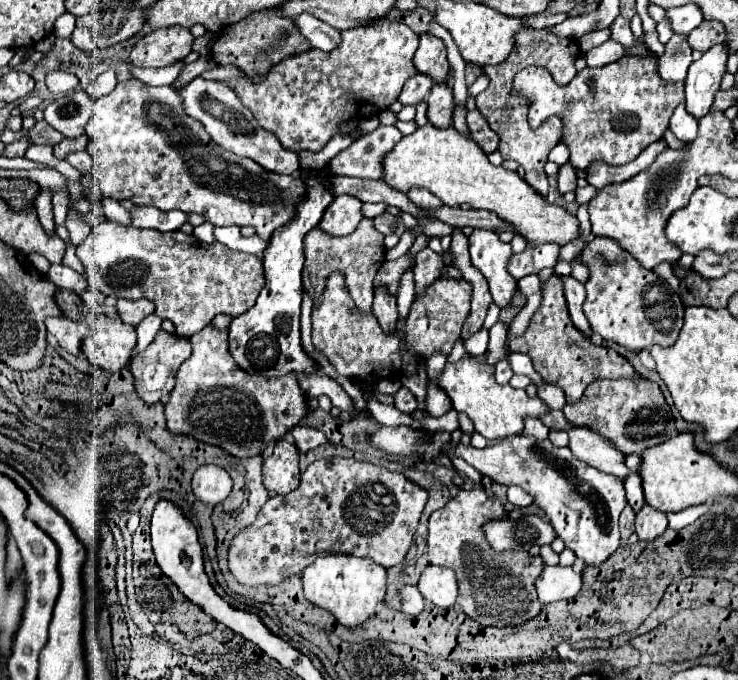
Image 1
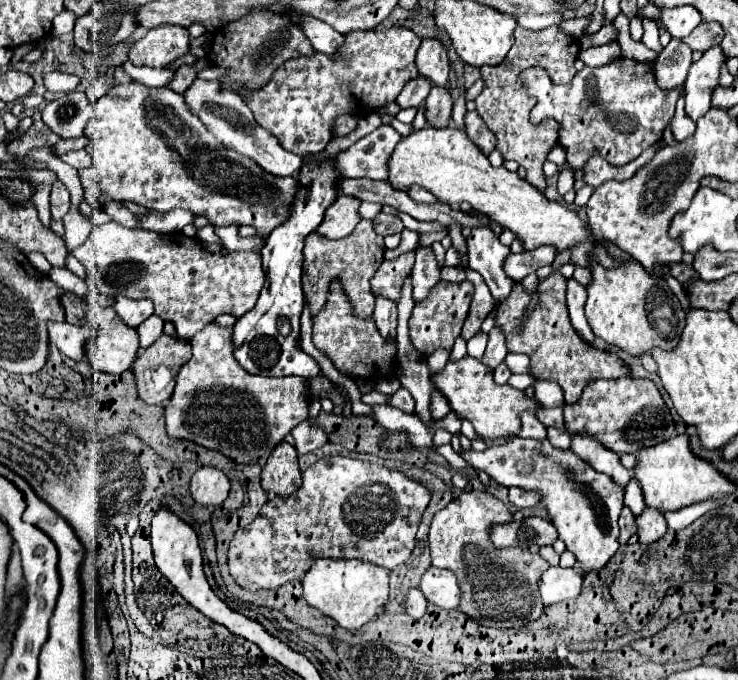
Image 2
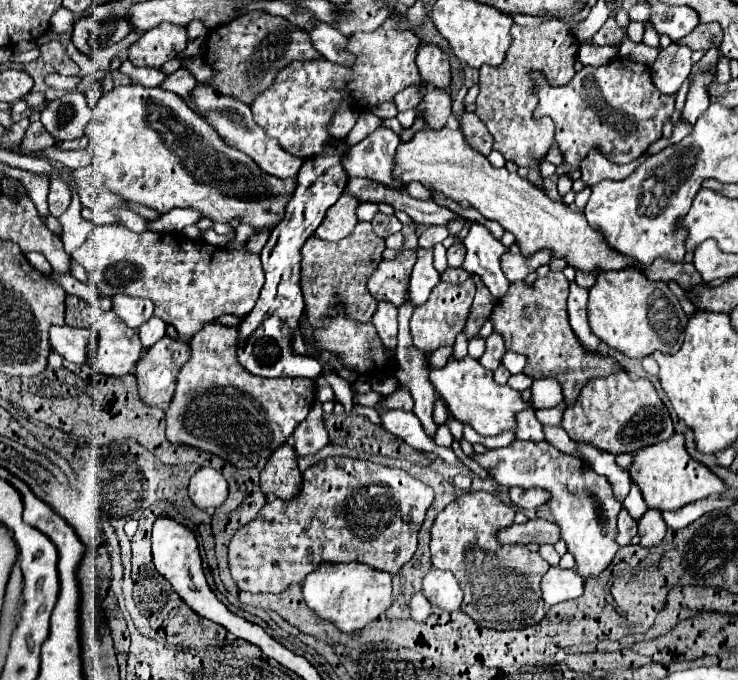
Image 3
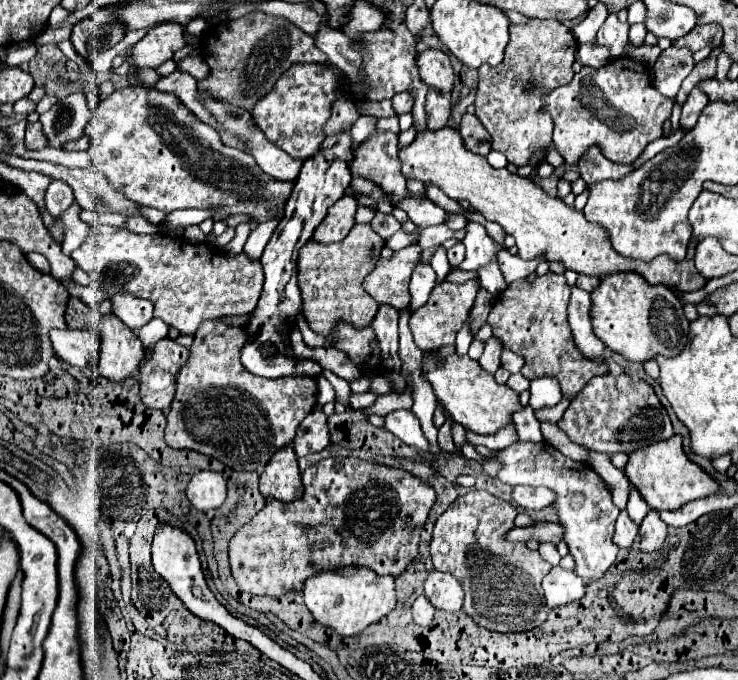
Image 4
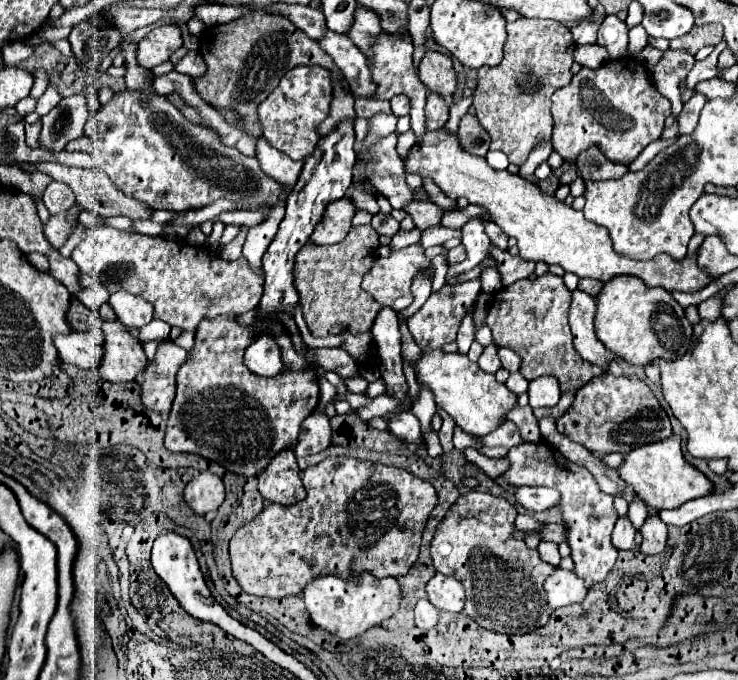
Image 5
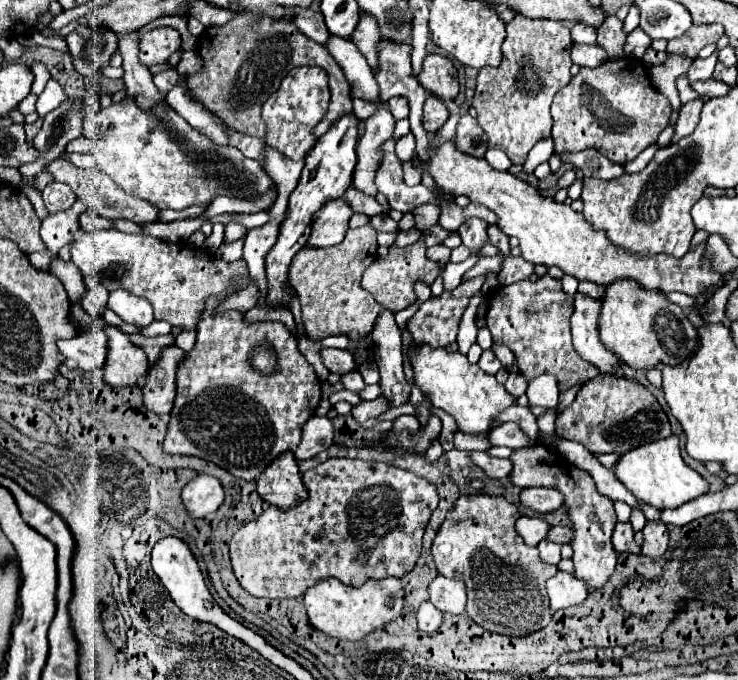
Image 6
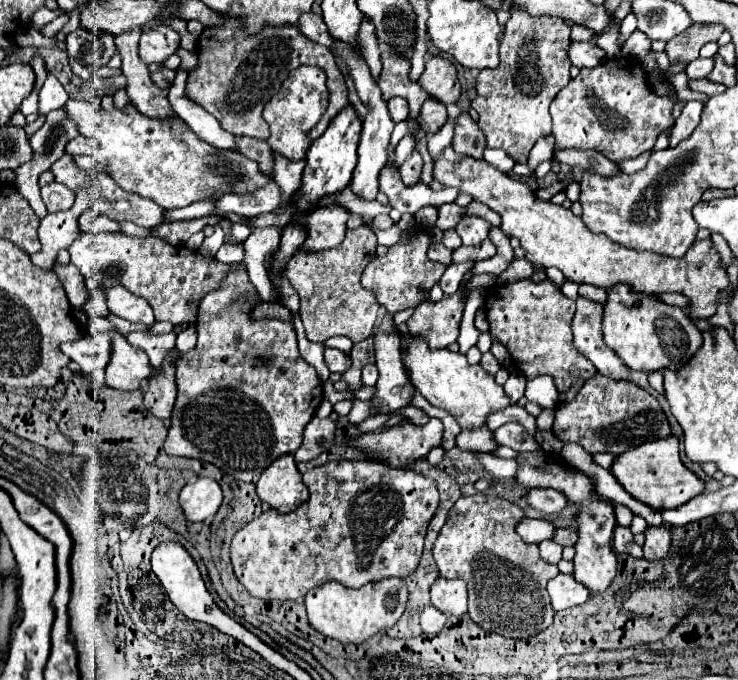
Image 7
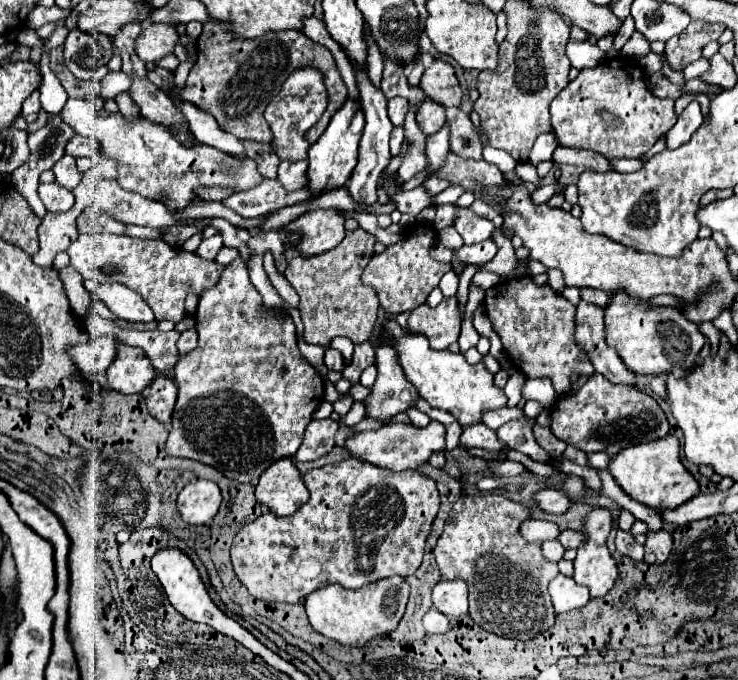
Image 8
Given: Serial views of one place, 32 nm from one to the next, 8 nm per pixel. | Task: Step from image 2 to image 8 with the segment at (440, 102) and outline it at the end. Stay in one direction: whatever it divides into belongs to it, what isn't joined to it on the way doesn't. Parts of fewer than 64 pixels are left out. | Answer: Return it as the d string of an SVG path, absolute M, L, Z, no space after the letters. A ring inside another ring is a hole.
M428 98L416 112L416 122L426 136L436 134L446 124L446 108Z

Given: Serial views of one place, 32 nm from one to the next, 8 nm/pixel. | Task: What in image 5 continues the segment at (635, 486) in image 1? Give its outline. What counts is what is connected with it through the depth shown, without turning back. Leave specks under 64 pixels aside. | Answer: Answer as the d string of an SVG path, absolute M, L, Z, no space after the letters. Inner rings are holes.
M634 496L634 500L632 500L630 506L628 506L628 518L632 520L632 524L634 524L636 528L640 528L640 526L644 524L646 516L648 516L648 506L646 506L638 496Z

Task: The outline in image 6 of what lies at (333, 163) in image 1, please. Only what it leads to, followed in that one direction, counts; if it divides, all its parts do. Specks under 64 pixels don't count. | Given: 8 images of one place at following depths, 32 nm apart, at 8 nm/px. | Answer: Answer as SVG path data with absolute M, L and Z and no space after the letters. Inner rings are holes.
M390 138L388 142L380 146L382 160L376 170L376 188L390 200L390 208L400 210L400 212L410 212L414 206L424 204L424 202L438 204L438 198L452 200L452 194L448 192L432 194L428 188L418 188L418 190L408 188L402 178L402 162L398 160L394 146L396 146L394 138Z

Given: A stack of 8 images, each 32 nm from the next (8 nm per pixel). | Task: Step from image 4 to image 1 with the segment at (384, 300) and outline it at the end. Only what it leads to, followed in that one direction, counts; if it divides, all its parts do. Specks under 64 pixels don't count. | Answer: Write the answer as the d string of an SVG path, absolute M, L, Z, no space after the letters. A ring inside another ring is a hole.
M402 256L402 258L394 260L394 262L384 262L382 268L380 268L380 272L376 274L374 286L376 286L376 284L386 284L388 290L390 290L392 294L396 294L396 290L398 290L398 280L400 280L402 272L404 272L408 266L410 266L410 258L408 258L408 256Z

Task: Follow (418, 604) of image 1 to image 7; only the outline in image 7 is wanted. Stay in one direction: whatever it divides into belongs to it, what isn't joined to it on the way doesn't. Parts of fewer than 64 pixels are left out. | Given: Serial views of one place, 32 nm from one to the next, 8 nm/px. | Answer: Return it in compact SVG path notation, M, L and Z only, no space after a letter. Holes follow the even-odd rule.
M428 604L420 610L420 626L424 632L440 632L444 628L444 624L446 624L446 616L432 604Z

